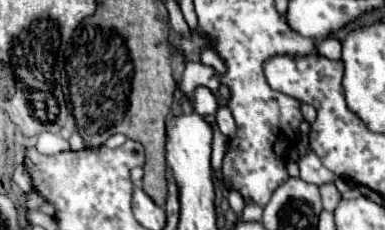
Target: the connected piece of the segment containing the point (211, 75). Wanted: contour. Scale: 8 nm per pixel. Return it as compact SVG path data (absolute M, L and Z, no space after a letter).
M189 62L185 66L185 72L181 76L179 82L179 90L185 94L187 100L193 98L193 88L205 86L209 88L213 94L219 94L219 76L215 74L213 68L201 64L201 62Z

